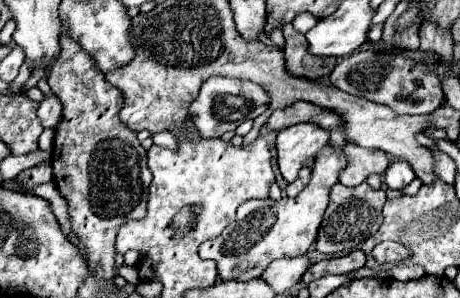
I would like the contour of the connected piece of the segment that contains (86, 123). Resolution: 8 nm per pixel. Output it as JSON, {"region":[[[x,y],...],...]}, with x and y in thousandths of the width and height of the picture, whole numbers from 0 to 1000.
{"region":[[[143,94],[130,107],[130,161],[130,188],[104,255],[113,309],[139,356],[113,503],[117,617],[152,691],[157,779],[183,826],[187,866],[200,872],[213,926],[230,926],[230,940],[248,946],[252,779],[274,738],[317,725],[330,584],[317,557],[317,503],[257,389],[265,315],[230,282],[200,188],[178,174]]]}

